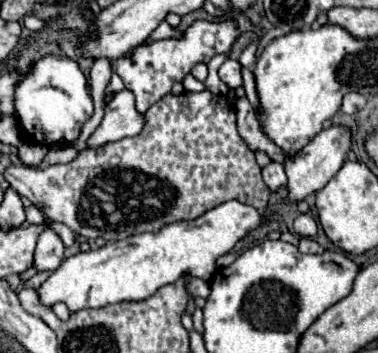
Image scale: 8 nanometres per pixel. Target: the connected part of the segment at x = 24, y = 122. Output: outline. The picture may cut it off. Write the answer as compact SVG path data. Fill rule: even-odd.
M46 55L34 61L30 77L16 87L16 113L26 141L54 145L58 141L74 143L84 121L94 113L92 97L88 95L88 81L76 61L66 55Z

